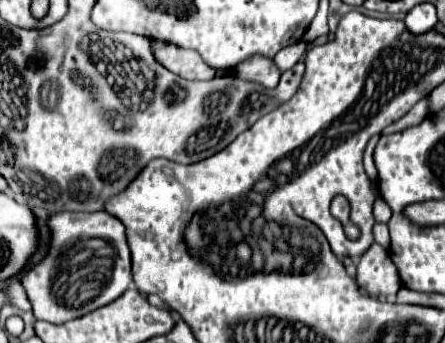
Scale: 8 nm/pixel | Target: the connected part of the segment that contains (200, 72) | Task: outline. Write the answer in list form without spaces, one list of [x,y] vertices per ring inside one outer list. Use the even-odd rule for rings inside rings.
[[[151,39],[151,51],[163,67],[173,71],[175,75],[181,75],[183,79],[209,81],[209,79],[217,77],[219,73],[227,75],[227,71],[219,71],[219,69],[209,67],[197,51],[177,47],[177,45],[165,43],[161,39]]]

